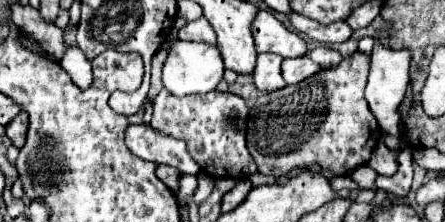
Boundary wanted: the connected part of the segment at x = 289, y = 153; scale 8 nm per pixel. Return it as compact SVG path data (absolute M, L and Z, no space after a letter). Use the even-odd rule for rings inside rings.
M357 50L337 68L259 96L247 122L247 148L259 172L277 178L297 166L317 164L323 172L349 176L357 166L367 164L381 136L363 96L367 74L369 56Z

